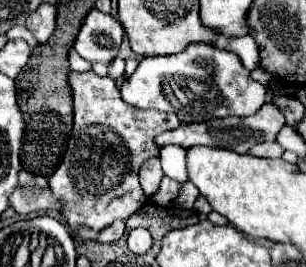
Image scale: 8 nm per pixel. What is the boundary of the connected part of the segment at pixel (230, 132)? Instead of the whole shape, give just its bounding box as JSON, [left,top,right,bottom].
[156,103,284,153]

